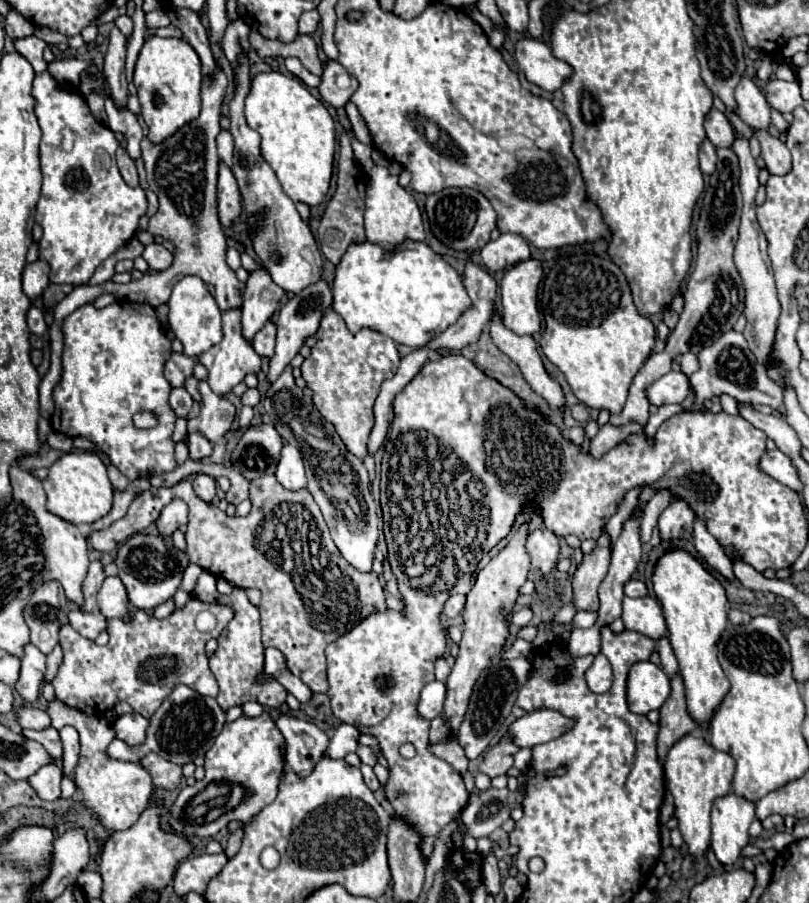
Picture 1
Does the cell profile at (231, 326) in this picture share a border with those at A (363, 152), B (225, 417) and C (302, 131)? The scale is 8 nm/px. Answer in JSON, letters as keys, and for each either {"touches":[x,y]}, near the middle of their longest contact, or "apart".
{"A":"apart","B":{"touches":[213,390]},"C":"apart"}

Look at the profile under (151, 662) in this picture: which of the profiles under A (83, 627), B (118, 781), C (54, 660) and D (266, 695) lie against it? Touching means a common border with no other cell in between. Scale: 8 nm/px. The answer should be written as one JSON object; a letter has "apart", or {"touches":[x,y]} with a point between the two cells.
{"A":{"touches":[80,632]},"B":{"touches":[77,709]},"C":{"touches":[61,660]},"D":{"touches":[217,603]}}

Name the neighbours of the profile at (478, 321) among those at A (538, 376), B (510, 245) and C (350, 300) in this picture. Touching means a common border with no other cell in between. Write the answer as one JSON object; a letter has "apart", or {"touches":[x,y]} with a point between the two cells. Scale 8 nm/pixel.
{"A":{"touches":[489,320]},"B":{"touches":[484,266]},"C":{"touches":[459,316]}}

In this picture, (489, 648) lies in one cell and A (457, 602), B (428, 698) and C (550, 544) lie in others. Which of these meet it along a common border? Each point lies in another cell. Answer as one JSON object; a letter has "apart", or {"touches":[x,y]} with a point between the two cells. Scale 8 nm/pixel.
{"A":{"touches":[464,603]},"B":{"touches":[444,698]},"C":{"touches":[528,554]}}

